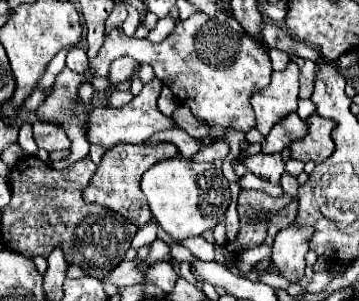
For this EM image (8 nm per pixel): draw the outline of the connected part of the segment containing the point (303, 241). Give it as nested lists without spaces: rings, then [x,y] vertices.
[[[289,225],[275,235],[271,261],[277,265],[281,277],[299,283],[305,275],[305,253],[309,251],[309,239],[313,227]]]

